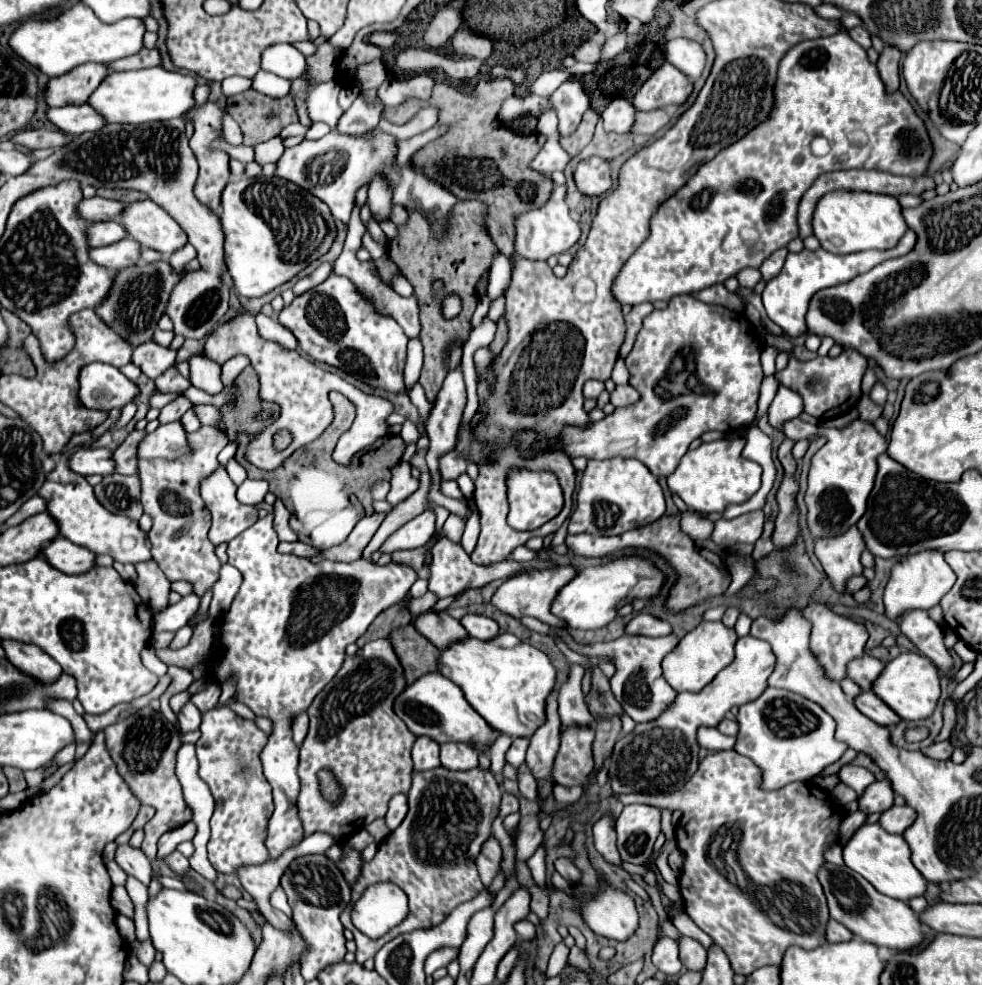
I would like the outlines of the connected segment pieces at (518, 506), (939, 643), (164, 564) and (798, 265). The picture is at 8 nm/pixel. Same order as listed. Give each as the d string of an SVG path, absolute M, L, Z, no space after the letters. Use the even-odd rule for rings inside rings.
M511 467L507 475L507 499L509 499L509 525L517 531L533 531L553 519L563 505L563 493L557 479L549 471L531 471L523 467Z
M909 611L901 617L899 627L901 627L903 635L909 637L923 655L927 655L945 675L949 675L949 683L951 683L955 659L949 653L949 649L945 647L945 641L943 641L945 635L943 635L943 629L939 627L939 623L935 623L927 615L927 611Z
M201 427L199 431L189 433L189 445L193 449L189 457L177 461L139 459L141 505L153 519L153 527L149 531L153 561L161 565L161 571L169 577L169 581L189 581L193 585L193 593L197 595L203 595L215 585L221 569L221 561L215 555L215 545L207 537L211 513L201 499L199 481L217 469L217 455L227 443L229 439L221 429Z
M909 229L903 239L899 241L899 245L891 251L861 251L861 253L851 253L851 255L835 255L829 253L825 249L817 249L817 251L807 251L803 249L801 253L789 253L787 261L781 269L781 273L771 279L763 291L763 305L767 311L767 317L777 323L789 337L799 337L803 333L807 333L807 325L805 325L805 313L809 307L811 297L825 289L825 287L833 287L837 283L845 283L851 281L853 277L867 273L869 269L873 269L875 265L879 265L885 259L891 257L899 257L905 255L913 249L913 245L917 243L917 233L913 229Z

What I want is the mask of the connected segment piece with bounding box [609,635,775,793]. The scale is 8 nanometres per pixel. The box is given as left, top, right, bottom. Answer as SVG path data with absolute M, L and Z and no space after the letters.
M751 635L741 637L735 645L733 663L719 671L705 689L699 693L679 693L657 721L635 725L625 739L615 743L609 763L613 793L673 793L681 789L699 767L701 747L697 743L697 729L717 727L731 707L757 699L765 691L773 667L775 657L765 641L753 639Z

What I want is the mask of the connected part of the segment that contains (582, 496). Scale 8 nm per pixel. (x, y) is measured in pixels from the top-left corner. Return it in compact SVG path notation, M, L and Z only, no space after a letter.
M635 459L589 461L583 473L577 507L569 517L569 529L581 529L591 535L619 535L631 525L649 525L665 513L665 499L657 477Z

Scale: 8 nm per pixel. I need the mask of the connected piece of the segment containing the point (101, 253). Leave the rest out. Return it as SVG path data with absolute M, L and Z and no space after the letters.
M131 237L117 241L107 247L97 247L91 249L91 259L107 269L123 269L123 267L133 267L141 259L141 245L133 241Z

